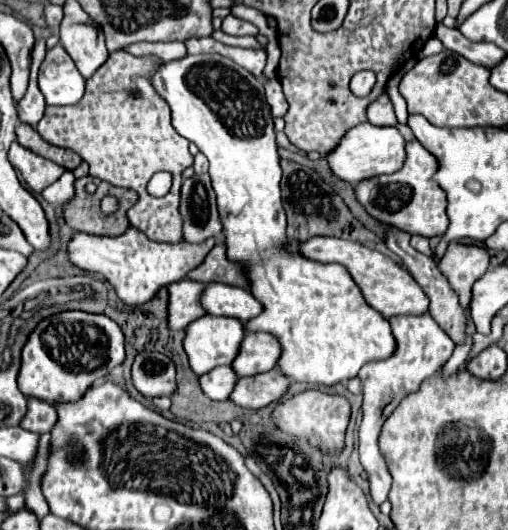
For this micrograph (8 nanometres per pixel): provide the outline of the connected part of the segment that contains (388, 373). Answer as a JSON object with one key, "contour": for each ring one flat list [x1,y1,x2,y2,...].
{"contour":[[429,313,389,317,389,323,391,323,393,337,397,341,393,355,389,359,367,363,365,367,361,367,361,373,359,373,361,387,363,387,363,423,359,429,359,455,361,455,361,465,369,475,371,499,377,505,381,505,387,499,387,493,391,487,391,473,389,473,389,467,387,467,385,459,381,457,381,451,377,445,381,427,383,427,385,419,401,403,401,399,407,393,415,391,421,385,423,377,433,375,437,371,437,367,441,363,445,363,455,349,455,343,437,325,437,321,433,321,433,317]]}

